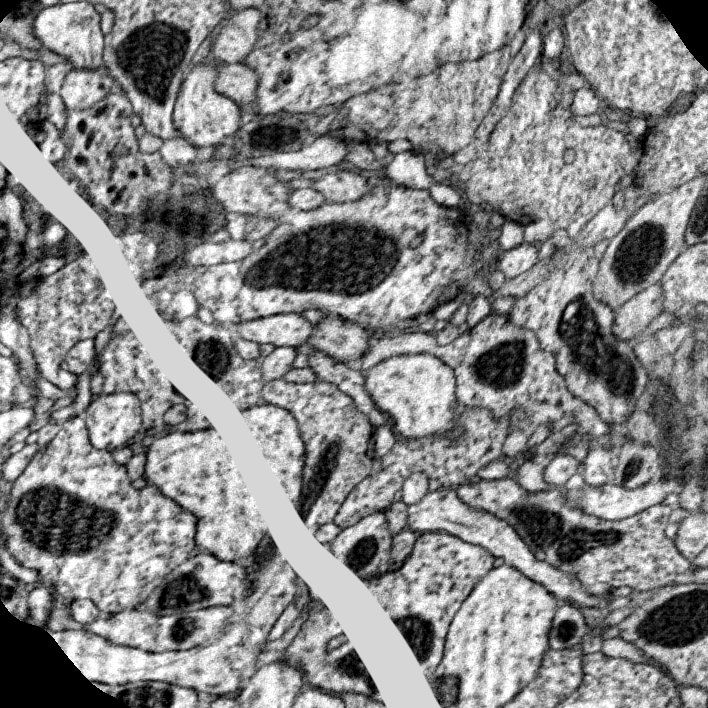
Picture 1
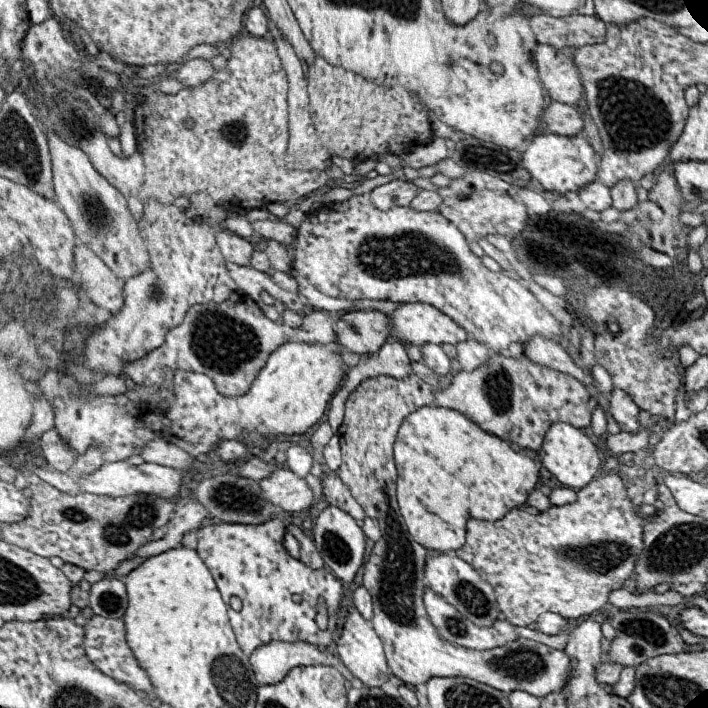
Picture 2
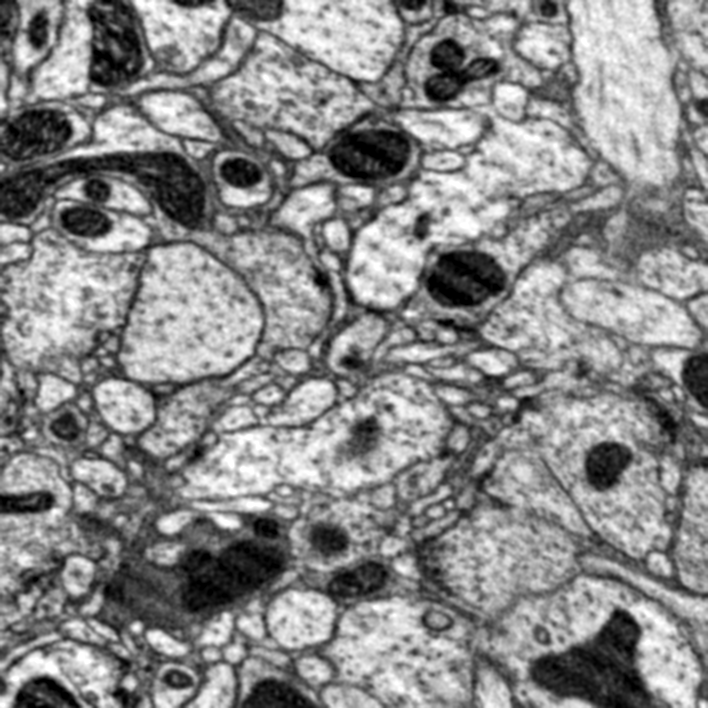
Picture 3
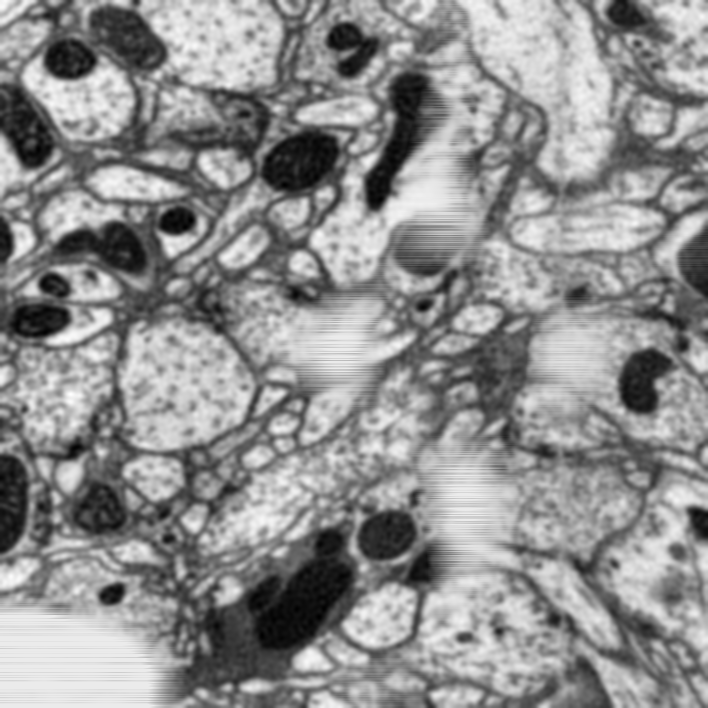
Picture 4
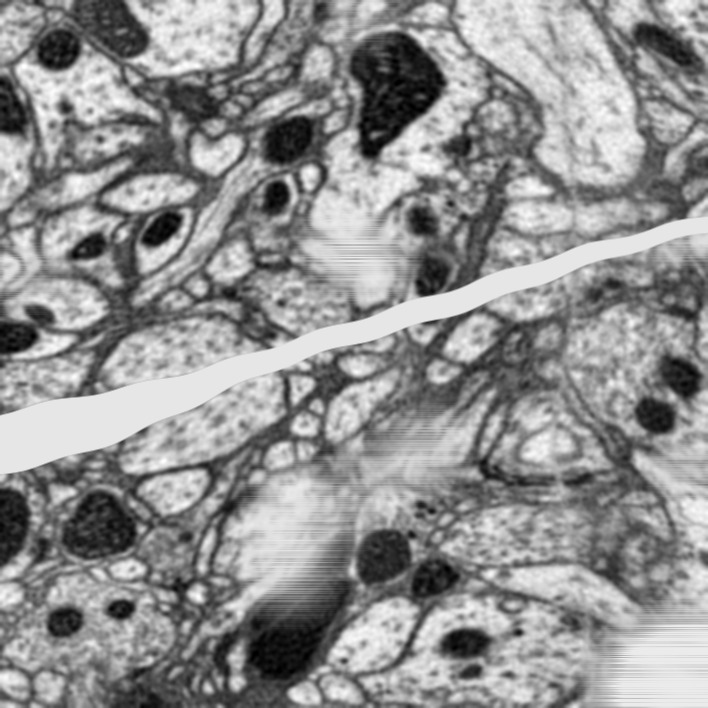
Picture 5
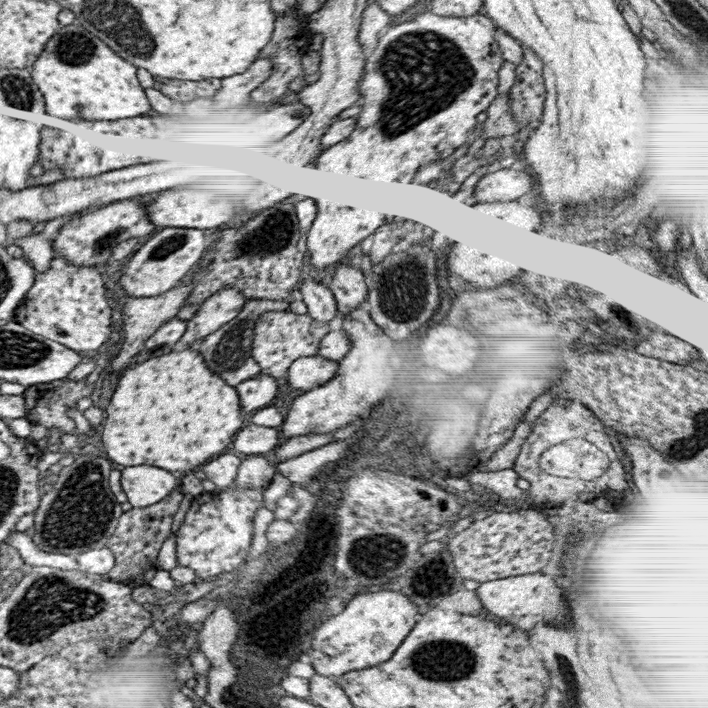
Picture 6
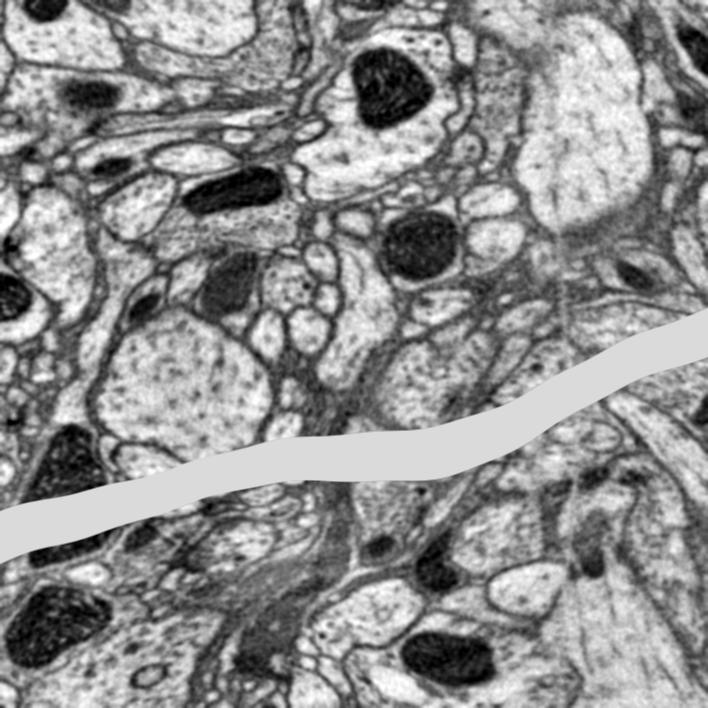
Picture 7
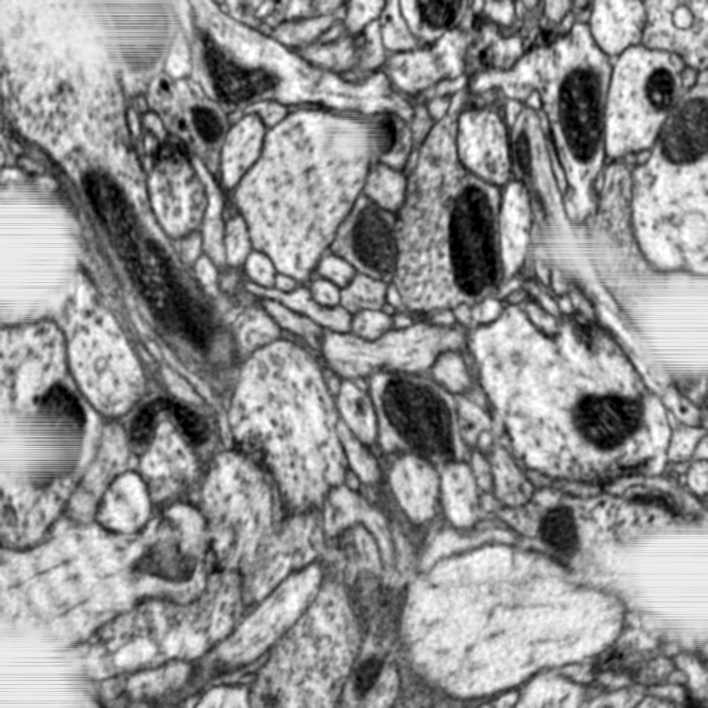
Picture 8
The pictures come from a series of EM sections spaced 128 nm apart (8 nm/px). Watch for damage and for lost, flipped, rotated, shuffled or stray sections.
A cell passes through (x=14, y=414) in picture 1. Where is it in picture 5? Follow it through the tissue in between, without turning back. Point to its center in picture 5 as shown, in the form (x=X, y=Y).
(x=4, y=596)

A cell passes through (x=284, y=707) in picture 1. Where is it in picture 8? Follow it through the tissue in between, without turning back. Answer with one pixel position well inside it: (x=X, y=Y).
(x=515, y=218)

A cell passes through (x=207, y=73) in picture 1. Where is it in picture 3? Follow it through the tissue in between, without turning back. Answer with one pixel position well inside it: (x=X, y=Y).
(x=297, y=619)

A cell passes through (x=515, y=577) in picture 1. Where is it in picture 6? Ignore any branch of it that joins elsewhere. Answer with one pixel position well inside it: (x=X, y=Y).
(x=177, y=14)

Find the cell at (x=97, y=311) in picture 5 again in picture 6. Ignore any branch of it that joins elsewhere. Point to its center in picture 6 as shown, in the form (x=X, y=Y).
(x=66, y=306)

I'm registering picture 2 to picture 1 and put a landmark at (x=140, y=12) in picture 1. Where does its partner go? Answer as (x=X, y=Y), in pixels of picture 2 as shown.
(x=651, y=75)

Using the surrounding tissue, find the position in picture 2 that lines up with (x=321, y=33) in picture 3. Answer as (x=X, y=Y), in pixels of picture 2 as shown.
(x=203, y=621)

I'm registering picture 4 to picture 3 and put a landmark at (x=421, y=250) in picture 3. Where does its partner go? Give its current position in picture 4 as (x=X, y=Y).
(x=384, y=234)

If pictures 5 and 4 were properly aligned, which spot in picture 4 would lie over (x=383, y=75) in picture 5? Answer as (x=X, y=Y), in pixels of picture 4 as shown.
(x=398, y=105)

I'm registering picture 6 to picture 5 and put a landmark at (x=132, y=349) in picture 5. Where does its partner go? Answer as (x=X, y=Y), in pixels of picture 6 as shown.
(x=136, y=369)

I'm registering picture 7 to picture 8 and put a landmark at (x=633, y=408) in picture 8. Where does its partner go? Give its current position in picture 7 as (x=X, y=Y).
(x=369, y=66)

